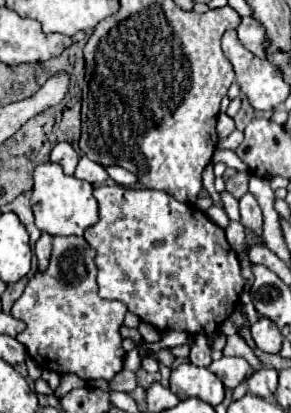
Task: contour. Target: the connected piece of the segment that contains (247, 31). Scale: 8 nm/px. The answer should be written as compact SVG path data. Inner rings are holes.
M252 16L248 18L242 18L240 26L236 28L238 32L238 38L240 42L256 56L260 58L266 58L266 50L264 50L264 44L266 44L266 34L264 34L264 28L260 26L258 20L254 20Z

